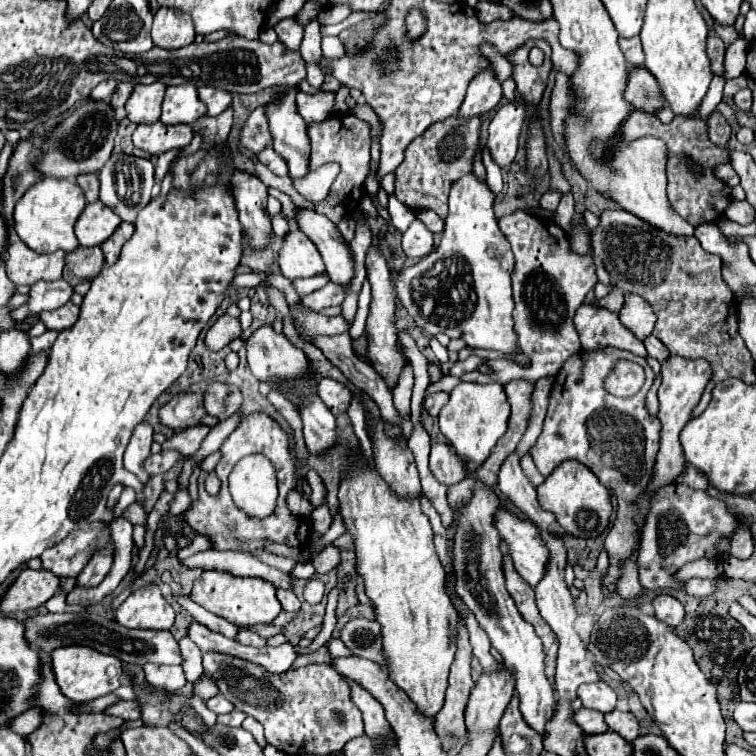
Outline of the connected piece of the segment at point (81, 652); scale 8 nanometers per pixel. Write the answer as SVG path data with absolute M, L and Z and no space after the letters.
M88 646L56 648L50 654L50 662L52 662L54 676L56 676L56 684L60 686L62 694L66 698L70 698L72 702L90 702L94 698L114 692L120 686L120 678L124 674L120 660L116 660L114 656L108 656L108 654L102 654L94 648L88 648Z

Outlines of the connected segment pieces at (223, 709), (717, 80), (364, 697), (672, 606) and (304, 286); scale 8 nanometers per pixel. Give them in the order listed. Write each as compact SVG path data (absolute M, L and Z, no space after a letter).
M216 694L214 698L210 698L210 700L206 702L206 706L208 706L214 714L228 714L228 712L234 710L232 702L228 702L226 698L222 698L222 694Z
M714 76L714 78L712 78L710 88L708 88L706 96L702 98L702 102L700 102L700 106L698 106L696 114L694 114L694 118L706 120L706 118L710 116L710 112L714 110L714 106L718 106L720 100L722 100L722 88L724 88L724 84L726 84L724 78L720 78L720 76Z
M350 682L352 686L352 700L354 704L360 708L362 718L364 718L364 728L366 734L374 740L374 738L390 738L394 736L392 726L386 722L384 718L384 708L378 700L374 700L362 686L358 686L356 682Z
M660 594L654 598L654 610L656 610L656 616L670 624L670 626L680 626L684 622L684 616L686 616L686 610L684 610L684 604L678 602L676 598L672 596L666 596L666 594Z
M314 276L314 278L298 278L294 280L294 286L300 296L306 296L318 288L322 288L328 282L328 276Z

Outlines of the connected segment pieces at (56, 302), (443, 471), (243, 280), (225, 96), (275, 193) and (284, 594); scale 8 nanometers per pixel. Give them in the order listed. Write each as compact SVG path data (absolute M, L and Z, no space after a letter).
M40 280L30 288L30 298L26 306L20 306L18 310L14 310L14 318L26 320L28 316L40 314L44 310L56 310L70 300L72 292L74 290L66 280L58 280L58 282Z
M436 442L430 450L430 470L444 486L458 484L466 478L464 460L456 454L456 450L448 442Z
M260 270L250 272L250 274L238 274L238 276L234 278L232 286L248 286L248 288L256 288L256 286L260 286L260 284L266 282L266 276L268 276L268 272L260 272Z
M202 86L198 88L198 96L200 100L206 104L208 108L208 114L210 116L218 116L220 112L224 112L228 106L230 106L230 92L226 90L214 90L210 86Z
M268 187L268 194L270 196L275 197L276 199L278 199L281 202L282 213L283 213L284 217L288 221L292 222L294 220L295 209L296 209L296 205L293 203L292 199L287 194L284 194L284 193L280 192L279 190L276 190L276 189L270 188L270 187Z
M278 590L276 596L278 596L278 600L286 612L298 612L300 610L300 600L296 598L296 594L292 590Z

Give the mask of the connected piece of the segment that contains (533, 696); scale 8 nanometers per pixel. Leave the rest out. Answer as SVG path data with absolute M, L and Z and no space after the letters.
M476 482L474 494L462 504L456 516L454 532L454 572L458 578L458 596L474 612L478 624L486 630L492 646L504 656L504 664L516 676L516 692L520 696L520 712L528 726L544 734L544 726L554 712L554 686L544 674L544 646L534 628L520 616L514 600L504 586L500 534L494 526L494 514L500 508L500 500L486 484Z

